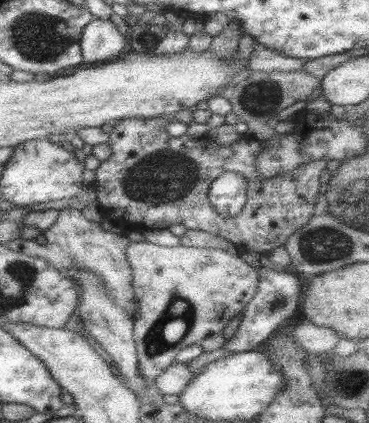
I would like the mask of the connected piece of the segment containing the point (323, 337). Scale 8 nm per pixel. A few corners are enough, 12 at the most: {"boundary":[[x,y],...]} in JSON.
{"boundary":[[300,321],[291,339],[308,354],[330,353],[342,337]]}

